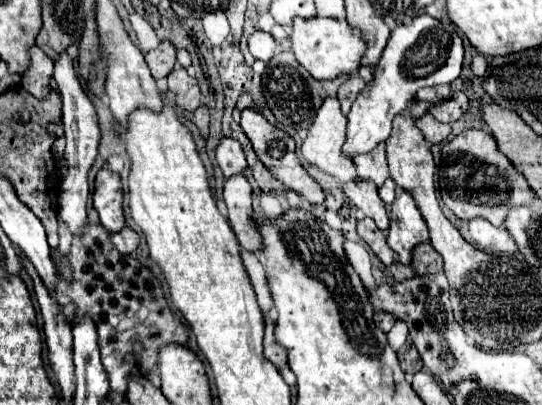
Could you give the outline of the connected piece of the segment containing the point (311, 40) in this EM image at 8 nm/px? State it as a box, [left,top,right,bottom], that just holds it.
[289,18,365,80]

